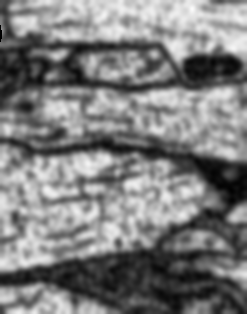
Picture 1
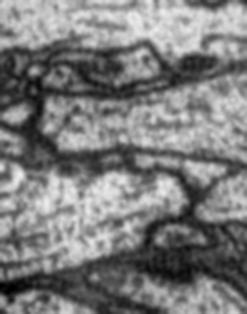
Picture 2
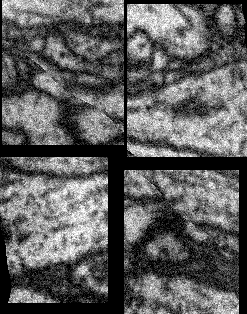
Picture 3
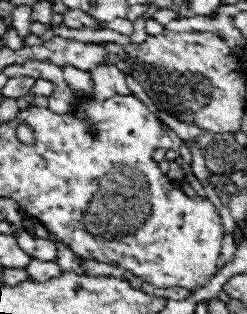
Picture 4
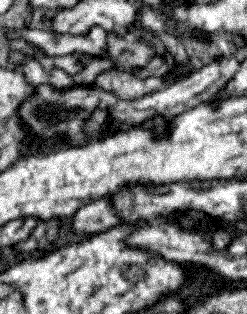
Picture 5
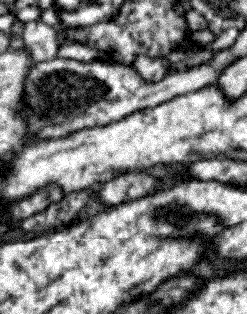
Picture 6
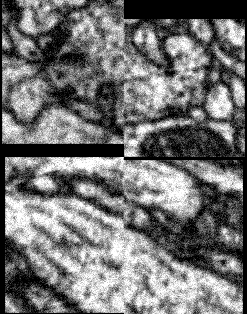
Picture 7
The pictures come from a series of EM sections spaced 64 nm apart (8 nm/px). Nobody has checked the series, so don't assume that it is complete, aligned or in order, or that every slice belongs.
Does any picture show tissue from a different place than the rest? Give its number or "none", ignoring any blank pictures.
4

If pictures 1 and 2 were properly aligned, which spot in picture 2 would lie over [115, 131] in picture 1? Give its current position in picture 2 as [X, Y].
[105, 135]

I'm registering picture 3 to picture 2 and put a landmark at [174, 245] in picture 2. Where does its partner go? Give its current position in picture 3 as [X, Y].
[176, 266]

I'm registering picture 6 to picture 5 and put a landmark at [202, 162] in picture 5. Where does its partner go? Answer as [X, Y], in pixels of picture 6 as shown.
[222, 140]

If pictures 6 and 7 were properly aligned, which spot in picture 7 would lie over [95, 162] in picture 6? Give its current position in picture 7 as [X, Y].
[168, 196]

